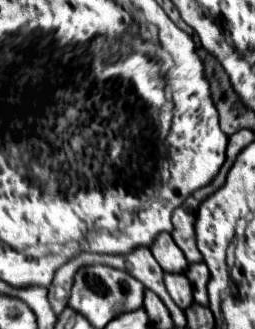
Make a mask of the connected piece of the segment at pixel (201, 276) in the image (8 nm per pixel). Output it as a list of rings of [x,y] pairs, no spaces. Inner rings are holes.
[[[189,264],[185,270],[185,276],[193,284],[193,298],[201,306],[209,306],[209,294],[207,294],[207,284],[209,284],[209,268],[207,264]]]

